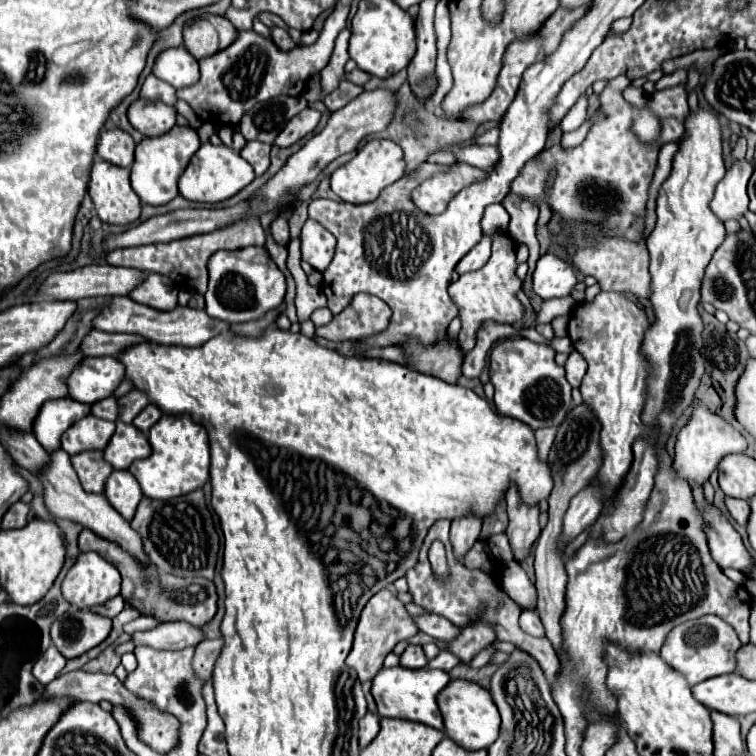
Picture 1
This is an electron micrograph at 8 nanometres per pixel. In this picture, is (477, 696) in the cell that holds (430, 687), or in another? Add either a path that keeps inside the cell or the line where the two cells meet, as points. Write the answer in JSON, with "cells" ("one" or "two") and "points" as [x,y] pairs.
{"cells":"two","points":[[445,732],[444,720],[440,708],[438,707],[437,698],[438,695],[448,686],[448,683],[450,683],[451,680]]}

